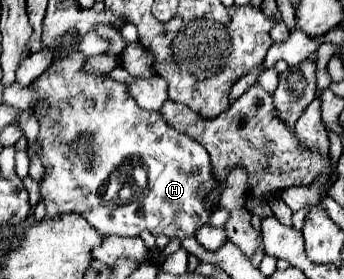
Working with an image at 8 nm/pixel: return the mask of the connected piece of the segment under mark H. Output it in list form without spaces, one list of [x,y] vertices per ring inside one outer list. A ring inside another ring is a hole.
[[[72,51],[68,57],[56,57],[30,87],[38,93],[38,105],[46,105],[40,117],[40,133],[28,153],[38,155],[46,169],[40,181],[40,199],[50,219],[80,213],[102,235],[136,237],[148,229],[156,237],[168,235],[178,239],[194,237],[196,229],[208,223],[212,209],[204,203],[220,189],[218,179],[212,175],[208,151],[198,141],[172,129],[160,113],[140,109],[134,97],[128,95],[126,83],[86,73],[86,57]],[[112,183],[118,185],[116,191],[110,191]]]

